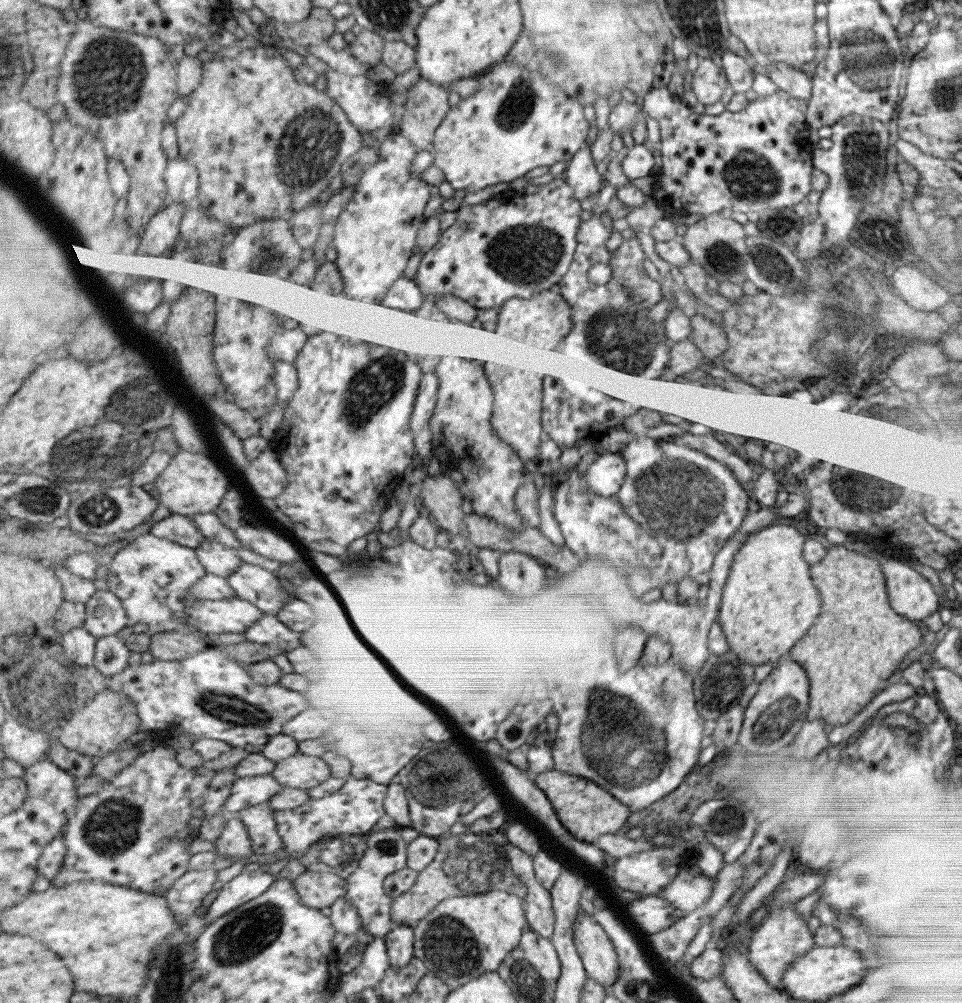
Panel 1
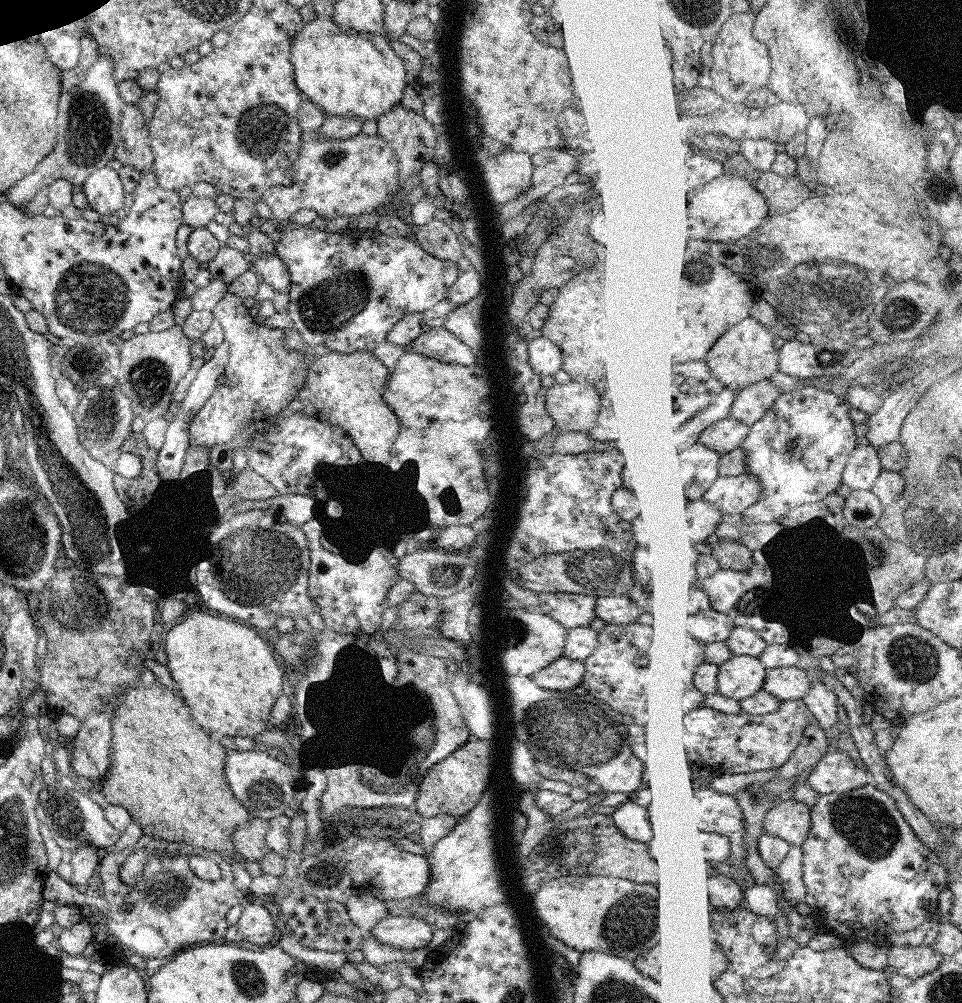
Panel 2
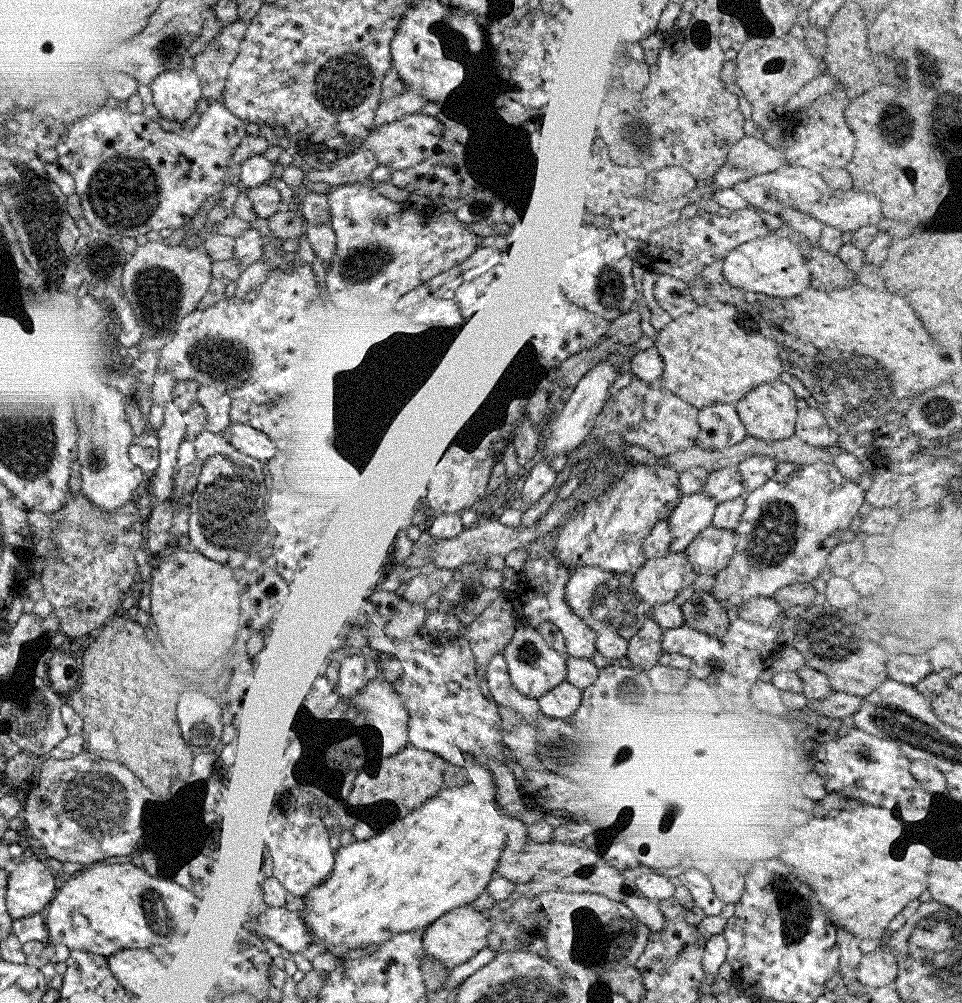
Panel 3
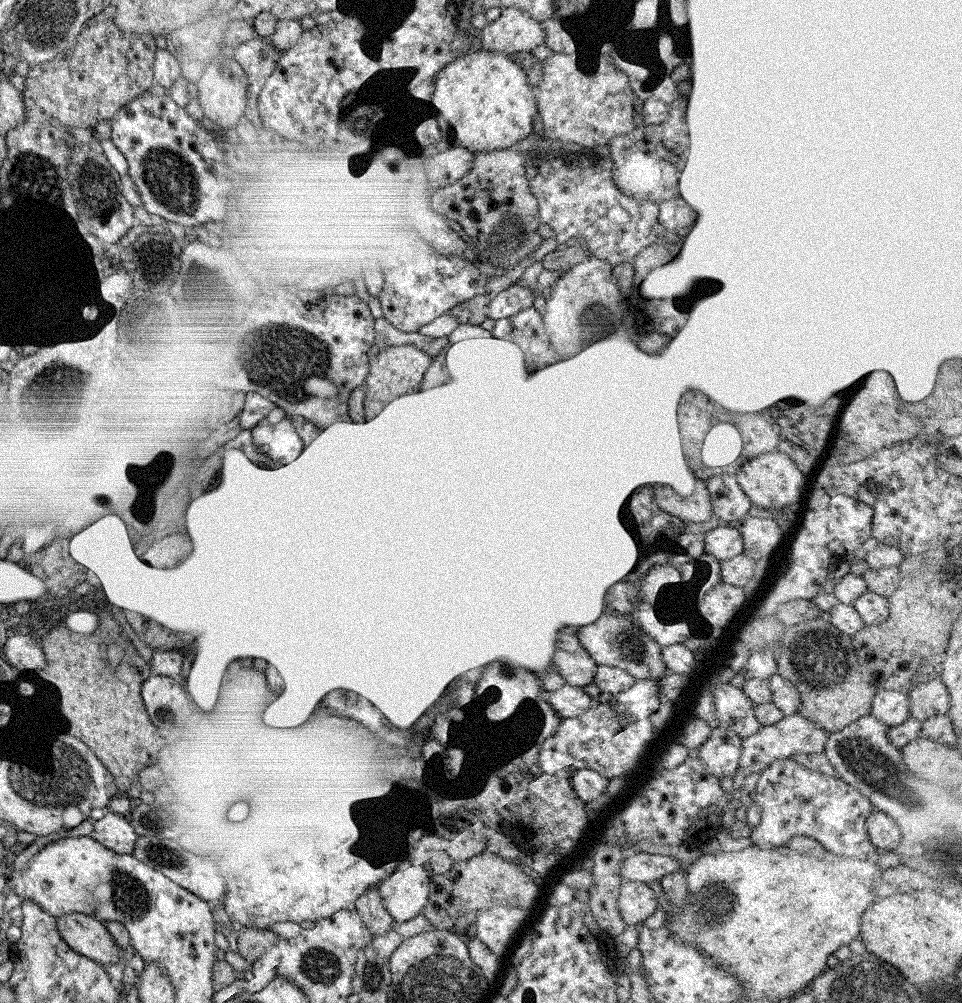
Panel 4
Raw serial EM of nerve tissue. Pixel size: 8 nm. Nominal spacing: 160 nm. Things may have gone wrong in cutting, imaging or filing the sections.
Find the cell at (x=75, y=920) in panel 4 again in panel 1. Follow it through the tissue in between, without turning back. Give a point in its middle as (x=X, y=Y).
(x=823, y=973)

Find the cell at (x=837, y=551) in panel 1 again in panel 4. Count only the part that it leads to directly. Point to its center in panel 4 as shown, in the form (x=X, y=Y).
(x=92, y=694)

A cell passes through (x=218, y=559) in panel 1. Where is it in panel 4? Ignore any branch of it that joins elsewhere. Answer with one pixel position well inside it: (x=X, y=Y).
(x=726, y=542)

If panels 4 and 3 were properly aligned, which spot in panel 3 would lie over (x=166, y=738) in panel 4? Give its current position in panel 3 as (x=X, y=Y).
(x=206, y=756)

